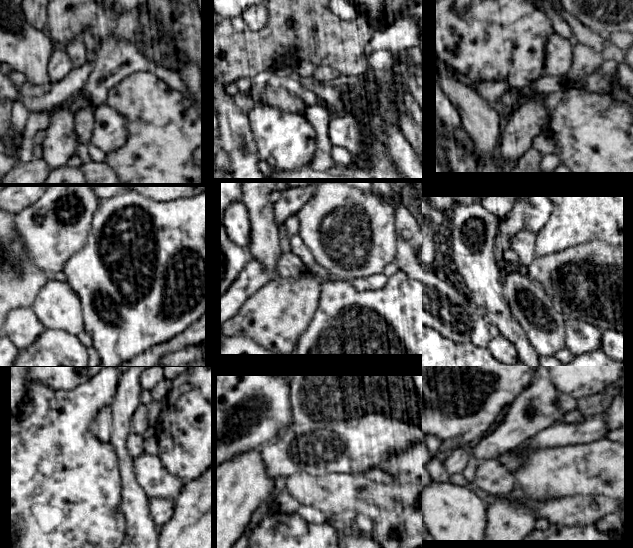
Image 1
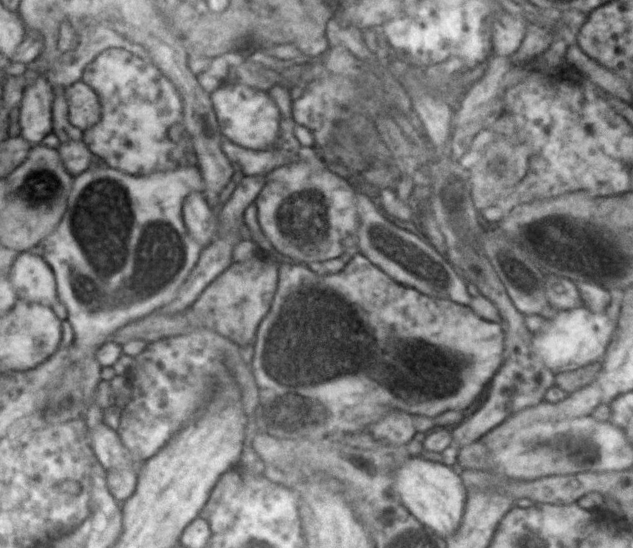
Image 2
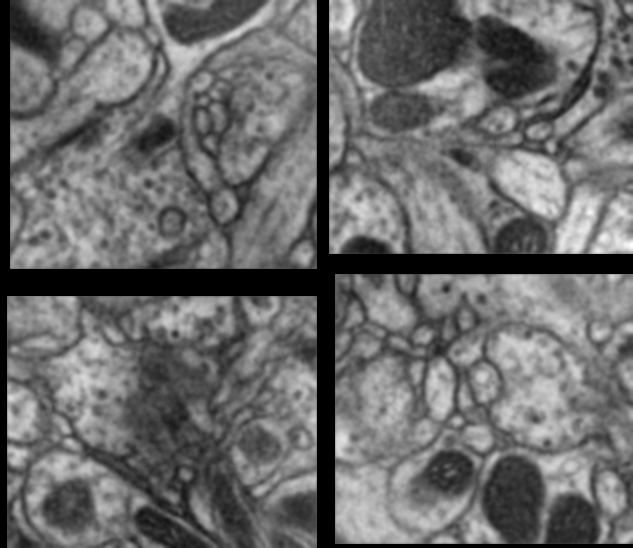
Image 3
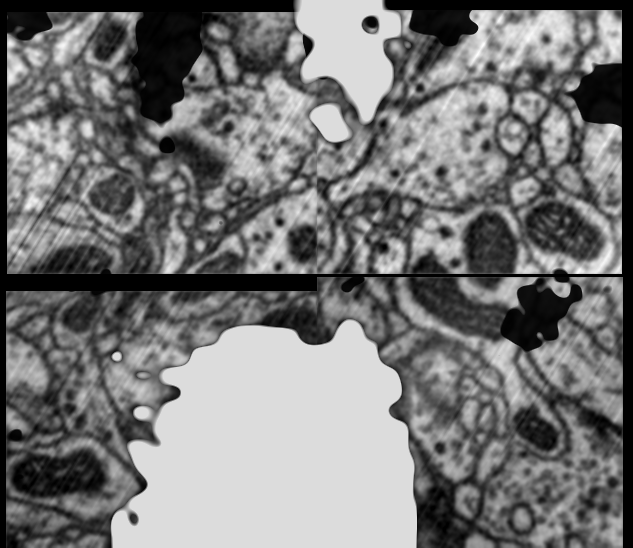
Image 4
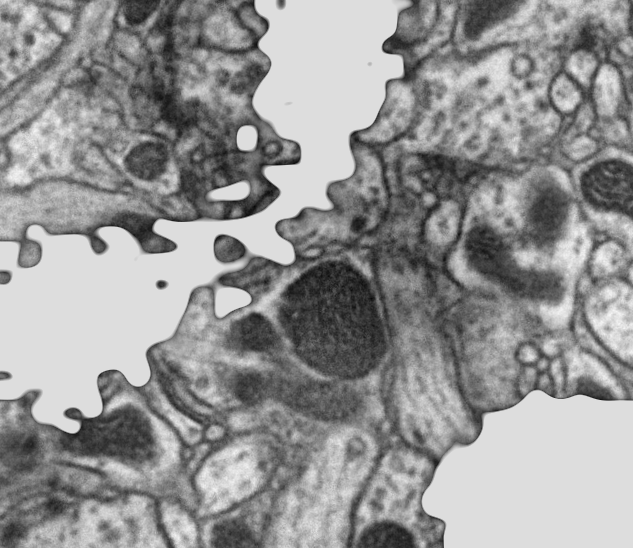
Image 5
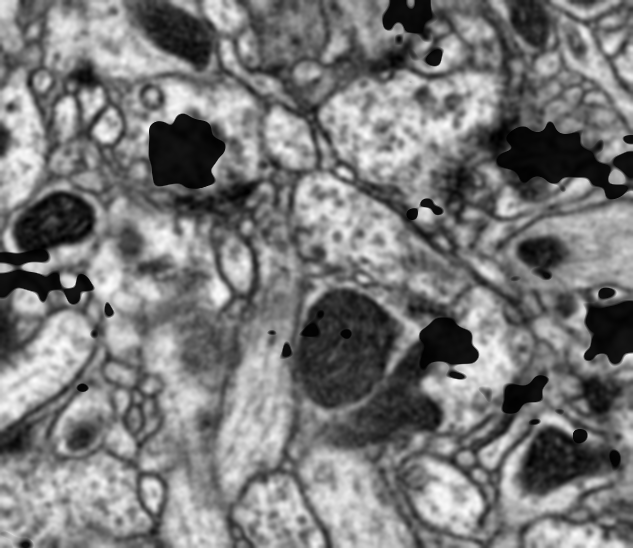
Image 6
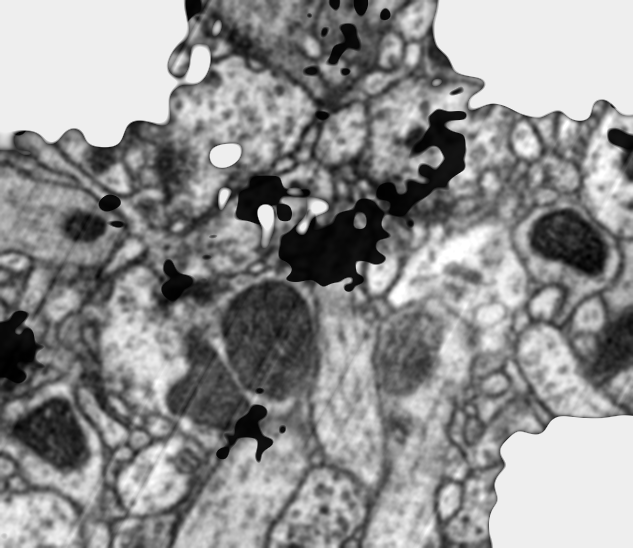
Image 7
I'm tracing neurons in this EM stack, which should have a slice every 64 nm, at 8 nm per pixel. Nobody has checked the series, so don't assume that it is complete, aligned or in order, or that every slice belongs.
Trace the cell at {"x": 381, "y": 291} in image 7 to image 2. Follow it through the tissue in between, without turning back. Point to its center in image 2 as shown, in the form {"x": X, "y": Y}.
{"x": 196, "y": 216}

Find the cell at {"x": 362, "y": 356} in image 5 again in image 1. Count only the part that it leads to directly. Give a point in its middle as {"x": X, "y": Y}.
{"x": 367, "y": 385}

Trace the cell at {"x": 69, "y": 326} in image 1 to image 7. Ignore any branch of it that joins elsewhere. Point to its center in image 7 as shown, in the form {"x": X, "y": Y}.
{"x": 548, "y": 302}

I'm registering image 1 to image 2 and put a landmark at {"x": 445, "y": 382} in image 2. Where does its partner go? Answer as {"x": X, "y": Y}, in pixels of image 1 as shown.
{"x": 466, "y": 403}

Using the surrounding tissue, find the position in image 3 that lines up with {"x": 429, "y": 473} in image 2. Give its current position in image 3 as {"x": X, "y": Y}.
{"x": 533, "y": 163}

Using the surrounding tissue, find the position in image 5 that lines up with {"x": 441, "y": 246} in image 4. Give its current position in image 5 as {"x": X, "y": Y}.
{"x": 496, "y": 206}

